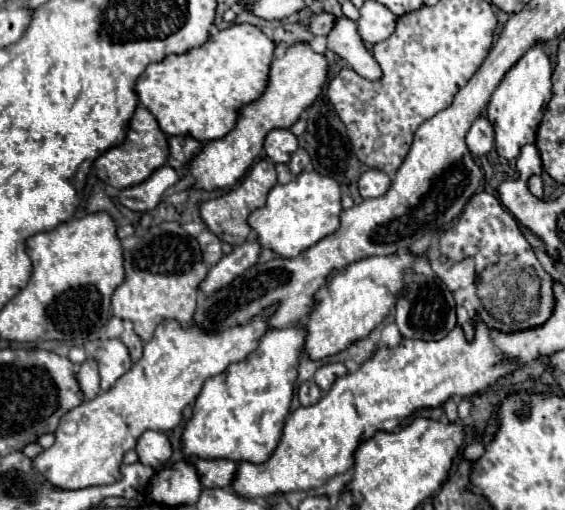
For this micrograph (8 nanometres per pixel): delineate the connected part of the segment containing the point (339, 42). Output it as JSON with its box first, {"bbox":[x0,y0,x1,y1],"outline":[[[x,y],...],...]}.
{"bbox":[327,18,381,80],"outline":[[[335,18],[333,28],[327,34],[327,48],[347,60],[349,66],[355,68],[363,78],[377,80],[381,76],[381,68],[365,48],[353,20]]]}

